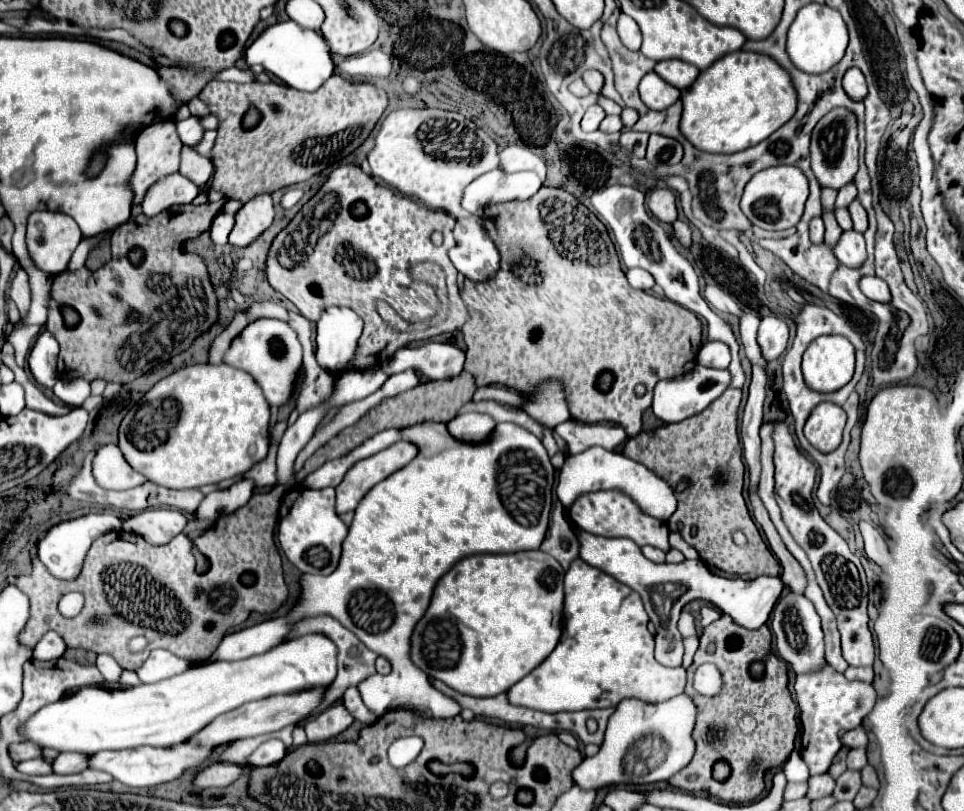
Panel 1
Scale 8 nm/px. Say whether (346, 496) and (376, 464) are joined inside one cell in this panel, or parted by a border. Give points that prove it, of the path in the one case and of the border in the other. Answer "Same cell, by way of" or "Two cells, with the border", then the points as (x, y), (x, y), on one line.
Same cell, by way of (363, 475)

